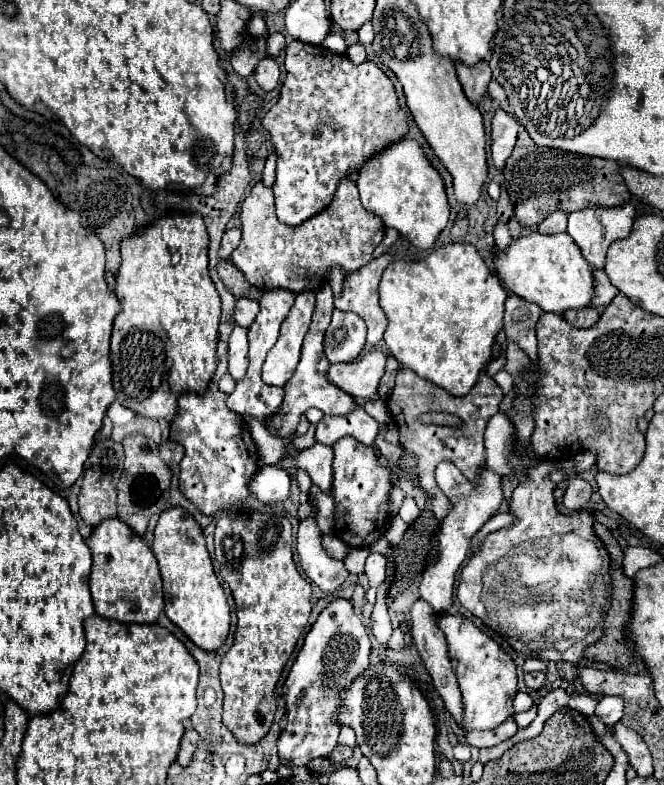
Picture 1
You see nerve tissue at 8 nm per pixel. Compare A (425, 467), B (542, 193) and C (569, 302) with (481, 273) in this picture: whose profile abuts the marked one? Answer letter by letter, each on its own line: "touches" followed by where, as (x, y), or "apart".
A: touches (440, 385)
B: apart
C: touches (501, 281)

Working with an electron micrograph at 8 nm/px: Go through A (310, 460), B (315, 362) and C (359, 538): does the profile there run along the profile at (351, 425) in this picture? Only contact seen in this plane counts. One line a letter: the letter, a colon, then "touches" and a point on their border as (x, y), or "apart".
A: touches (324, 444)
B: touches (342, 415)
C: touches (354, 439)

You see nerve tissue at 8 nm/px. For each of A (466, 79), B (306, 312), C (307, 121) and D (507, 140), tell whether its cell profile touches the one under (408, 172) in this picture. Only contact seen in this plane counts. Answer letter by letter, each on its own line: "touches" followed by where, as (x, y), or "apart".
A: apart
B: apart
C: touches (378, 151)
D: apart

